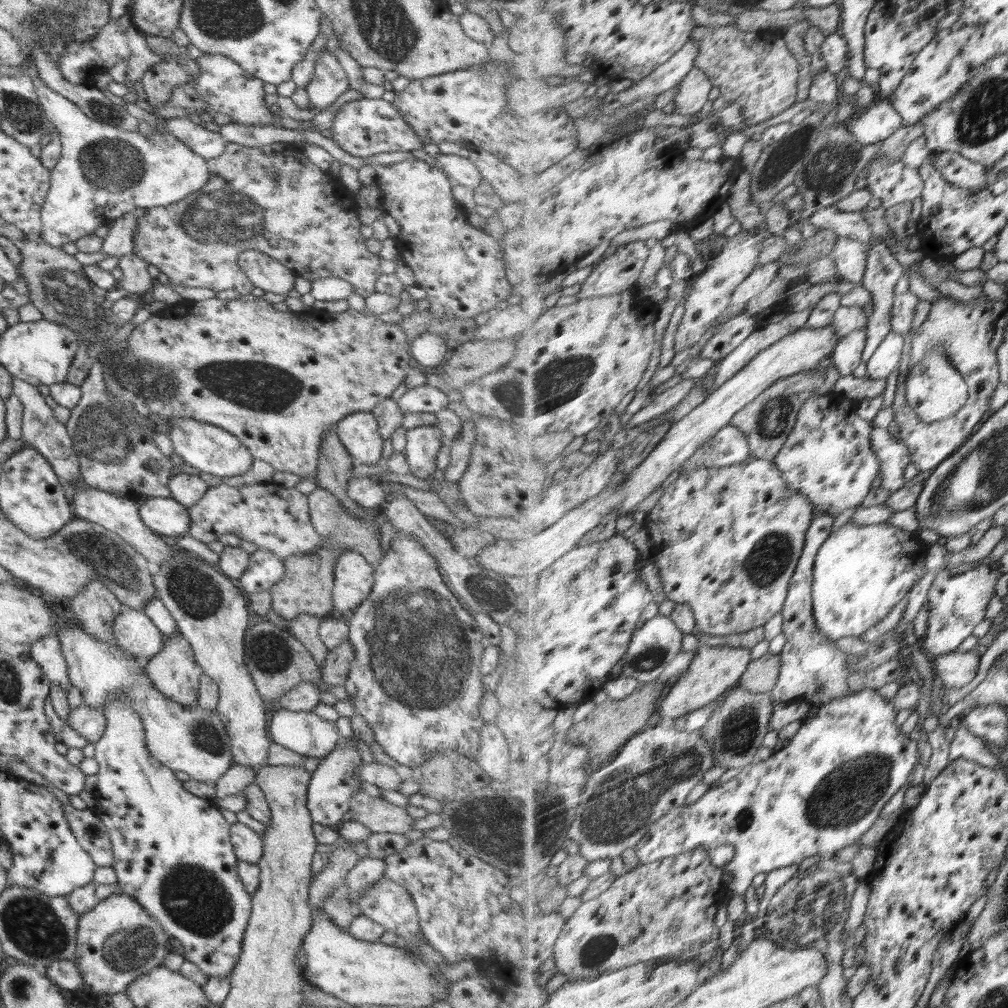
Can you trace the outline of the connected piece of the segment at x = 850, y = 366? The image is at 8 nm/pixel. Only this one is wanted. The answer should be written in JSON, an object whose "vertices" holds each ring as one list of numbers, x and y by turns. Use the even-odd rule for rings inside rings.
{"vertices":[[860,328,839,342,834,352,835,366,843,375,854,374,862,364,868,337,869,328]]}

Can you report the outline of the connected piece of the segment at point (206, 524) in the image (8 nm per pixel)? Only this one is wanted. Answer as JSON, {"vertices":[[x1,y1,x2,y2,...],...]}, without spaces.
{"vertices":[[274,482,211,486,198,503,187,507,187,512,190,514,187,534,204,544,218,540,222,534,234,534,260,550,272,552,282,561,289,556,312,554,326,544,326,538,312,526,307,495,295,487,285,488]]}

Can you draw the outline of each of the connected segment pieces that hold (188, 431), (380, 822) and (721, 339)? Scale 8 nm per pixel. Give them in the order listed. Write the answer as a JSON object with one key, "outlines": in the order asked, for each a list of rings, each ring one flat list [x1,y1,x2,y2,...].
{"outlines":[[[188,417,169,419,168,436,172,440,174,453,184,459,184,463,199,471,216,476,240,476,248,469,254,458,246,446,233,434,209,422,202,422]],[[363,789,353,795,349,805,352,820,364,824,370,832,404,834,412,829,414,818,405,807,390,804,383,798,374,798]],[[742,313,734,319,729,320,715,333,701,350,701,358,704,360,722,360,730,352,734,352,740,344,748,340,756,332,757,316]]]}

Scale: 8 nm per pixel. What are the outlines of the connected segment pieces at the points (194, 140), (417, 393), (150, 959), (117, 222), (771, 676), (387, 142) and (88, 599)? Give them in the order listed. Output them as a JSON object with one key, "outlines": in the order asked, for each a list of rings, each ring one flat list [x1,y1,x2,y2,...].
{"outlines":[[[167,118,166,130,178,138,184,146,190,147,194,154,205,158,218,158,226,150,226,140,220,136,220,133,210,131,202,125,184,118]],[[428,384,408,389,397,402,404,415,416,412,435,413,448,408,449,403,444,392]],[[114,892,108,898,80,915,76,930,76,959,74,964,94,992,116,994,126,992,126,987,136,977,163,964,170,953,169,937,158,922,128,894]],[[132,213,120,218,114,218,110,223,112,228,108,236,103,239,101,254,108,257,121,258,133,253,133,233,137,226,137,219]],[[762,640,752,648,752,660,741,679,742,687,754,693,771,692,778,683,783,668,780,655,769,654,769,641]],[[366,98,344,103,332,120,332,138,350,155,368,158,380,152,408,152,423,147,423,142,406,124,400,112,384,99]],[[98,579,88,581,67,604,82,627,96,639,118,646,112,634,114,615,120,613,121,601]]]}

